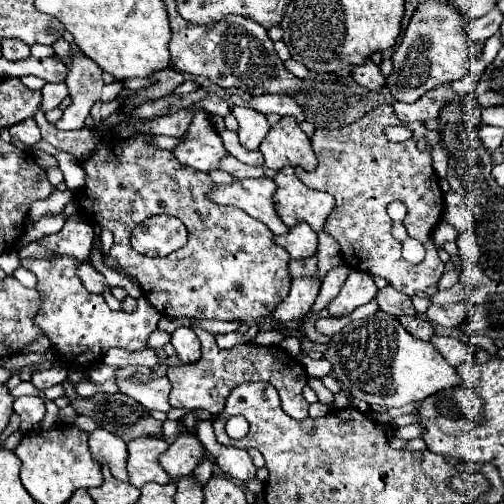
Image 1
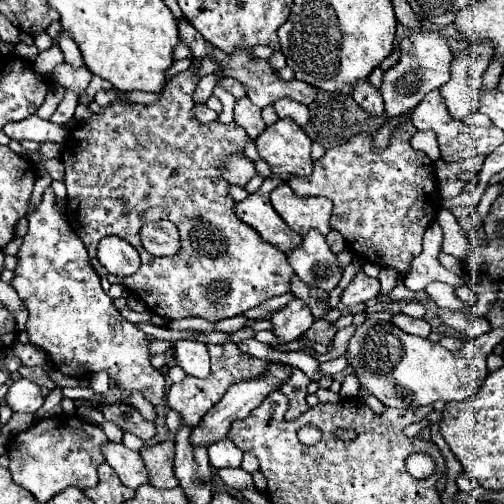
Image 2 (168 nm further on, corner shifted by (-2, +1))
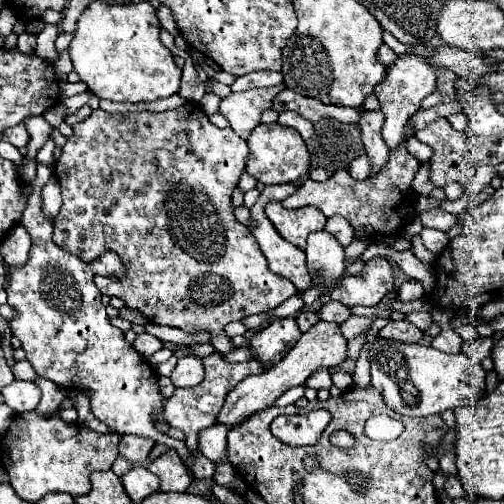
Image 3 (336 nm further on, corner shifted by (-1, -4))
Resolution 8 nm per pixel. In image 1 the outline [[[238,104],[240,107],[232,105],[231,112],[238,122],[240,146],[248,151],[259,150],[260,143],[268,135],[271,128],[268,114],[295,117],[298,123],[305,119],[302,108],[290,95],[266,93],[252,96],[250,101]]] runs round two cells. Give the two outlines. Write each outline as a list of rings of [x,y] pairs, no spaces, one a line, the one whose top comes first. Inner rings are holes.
[[[266,93],[252,96],[252,99],[244,104],[263,115],[277,114],[281,115],[281,117],[291,116],[295,117],[298,123],[305,119],[302,108],[293,99],[293,96],[290,95]]]
[[[242,102],[238,104],[240,107],[232,105],[231,112],[238,122],[237,136],[240,146],[248,151],[259,150],[260,143],[268,135],[271,128],[267,115],[250,109]]]

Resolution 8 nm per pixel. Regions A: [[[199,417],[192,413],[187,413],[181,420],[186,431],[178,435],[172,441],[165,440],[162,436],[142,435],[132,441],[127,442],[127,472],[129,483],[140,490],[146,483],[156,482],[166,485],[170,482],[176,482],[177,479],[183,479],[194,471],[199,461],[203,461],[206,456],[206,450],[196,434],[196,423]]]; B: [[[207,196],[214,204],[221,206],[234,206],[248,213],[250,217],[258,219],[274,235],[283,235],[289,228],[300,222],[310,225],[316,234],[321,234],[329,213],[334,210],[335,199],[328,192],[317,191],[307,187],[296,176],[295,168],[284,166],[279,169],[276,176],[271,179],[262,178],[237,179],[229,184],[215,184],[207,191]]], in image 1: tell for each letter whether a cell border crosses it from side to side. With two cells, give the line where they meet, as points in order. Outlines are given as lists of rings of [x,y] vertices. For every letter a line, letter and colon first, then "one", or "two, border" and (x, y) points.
A: two, border (170, 441), (157, 457), (157, 461), (171, 481)
B: two, border (273, 179), (276, 186), (273, 194), (275, 211), (279, 218), (289, 227)

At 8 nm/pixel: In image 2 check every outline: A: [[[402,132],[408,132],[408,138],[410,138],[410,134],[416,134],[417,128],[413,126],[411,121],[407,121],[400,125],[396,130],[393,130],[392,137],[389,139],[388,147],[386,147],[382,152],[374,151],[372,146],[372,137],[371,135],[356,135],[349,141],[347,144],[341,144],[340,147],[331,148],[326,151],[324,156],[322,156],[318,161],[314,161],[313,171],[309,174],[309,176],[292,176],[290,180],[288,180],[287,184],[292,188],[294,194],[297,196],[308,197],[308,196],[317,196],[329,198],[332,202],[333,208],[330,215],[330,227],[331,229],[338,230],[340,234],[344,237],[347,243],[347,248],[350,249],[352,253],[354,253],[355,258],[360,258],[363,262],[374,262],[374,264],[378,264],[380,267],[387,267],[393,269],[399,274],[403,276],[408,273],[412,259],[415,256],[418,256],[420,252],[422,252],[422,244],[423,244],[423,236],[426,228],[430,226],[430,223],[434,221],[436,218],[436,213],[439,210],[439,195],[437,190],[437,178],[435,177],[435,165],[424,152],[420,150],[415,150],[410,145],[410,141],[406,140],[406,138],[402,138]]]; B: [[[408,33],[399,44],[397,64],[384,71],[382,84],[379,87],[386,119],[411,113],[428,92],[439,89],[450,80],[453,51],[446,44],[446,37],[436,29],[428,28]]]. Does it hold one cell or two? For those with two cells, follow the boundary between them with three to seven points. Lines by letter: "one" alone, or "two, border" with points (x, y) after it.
A: one
B: one

